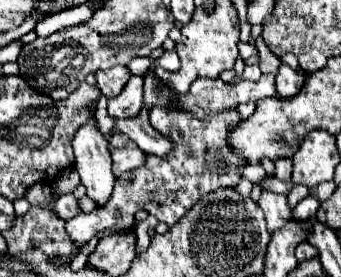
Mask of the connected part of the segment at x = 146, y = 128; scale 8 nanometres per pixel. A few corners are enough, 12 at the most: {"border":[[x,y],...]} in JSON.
{"border":[[145,106],[135,118],[115,120],[143,152],[167,158],[173,140],[151,128]]}

